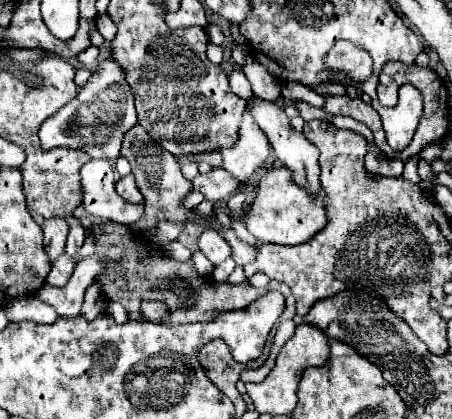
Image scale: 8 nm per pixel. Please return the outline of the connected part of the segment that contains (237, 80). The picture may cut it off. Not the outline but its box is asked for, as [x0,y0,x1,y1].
[230,69,252,101]

